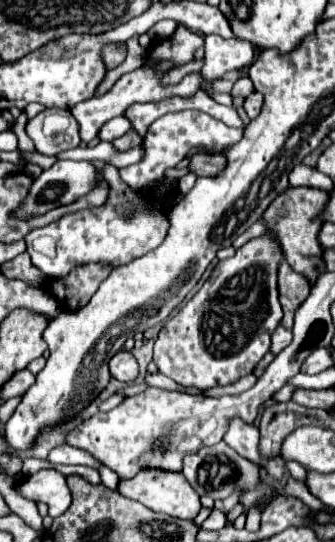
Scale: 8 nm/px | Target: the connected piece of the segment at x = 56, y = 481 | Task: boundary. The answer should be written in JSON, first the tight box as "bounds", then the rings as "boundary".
{"bounds":[16,470,72,518],"boundary":[[[40,470],[32,476],[26,476],[20,484],[16,484],[16,490],[34,502],[46,502],[50,506],[52,518],[66,512],[72,504],[72,494],[66,486],[66,478],[56,470]]]}

